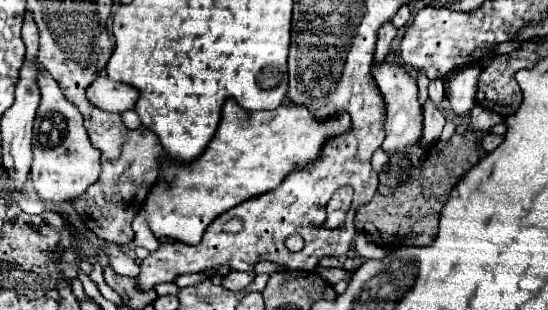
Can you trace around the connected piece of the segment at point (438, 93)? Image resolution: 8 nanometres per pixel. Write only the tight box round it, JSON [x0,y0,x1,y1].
[428,80,446,106]

